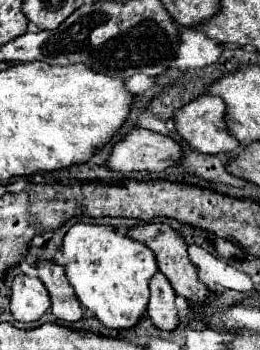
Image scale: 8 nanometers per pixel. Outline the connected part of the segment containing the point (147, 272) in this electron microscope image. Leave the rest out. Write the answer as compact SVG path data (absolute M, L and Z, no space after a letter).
M74 224L62 242L62 252L66 256L66 276L76 292L76 298L84 308L94 312L94 316L106 328L132 328L138 324L140 316L146 314L148 304L148 282L158 270L156 258L150 248L130 240L128 236L116 234L108 226L98 224Z

